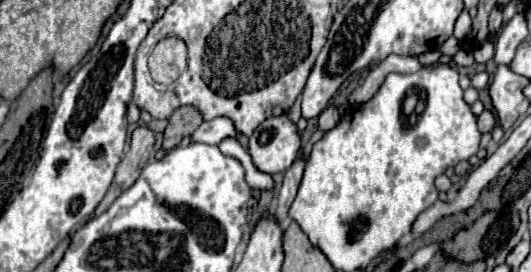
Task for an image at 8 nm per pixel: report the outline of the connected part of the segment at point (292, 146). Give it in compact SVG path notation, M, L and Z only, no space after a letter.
M286 114L268 118L250 136L248 154L260 172L286 172L300 154L300 134Z

